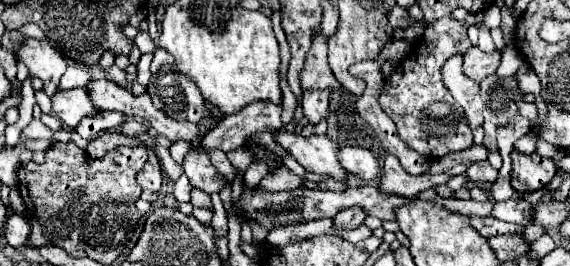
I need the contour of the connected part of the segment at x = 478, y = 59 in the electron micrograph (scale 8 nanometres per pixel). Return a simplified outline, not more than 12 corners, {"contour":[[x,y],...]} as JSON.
{"contour":[[500,51],[464,53],[464,73],[480,83],[496,73]]}

